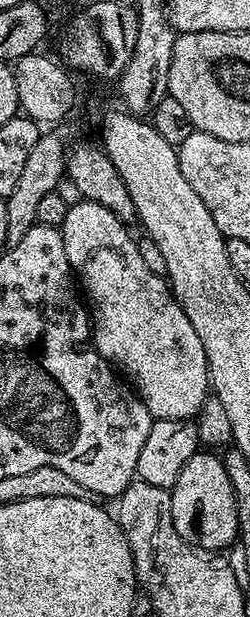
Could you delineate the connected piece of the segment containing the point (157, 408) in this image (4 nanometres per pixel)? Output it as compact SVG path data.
M83 199L71 204L60 228L70 268L74 270L74 276L80 282L85 296L86 293L90 296L88 309L92 314L92 340L95 351L105 361L109 361L115 370L125 374L129 384L157 420L188 421L197 418L210 389L206 352L200 335L196 335L196 327L188 323L188 315L184 315L167 278L152 275L152 271L148 271L138 250L137 240L133 236L130 238L130 233L126 230L129 228L116 215L112 215L108 207L100 207L100 203Z

